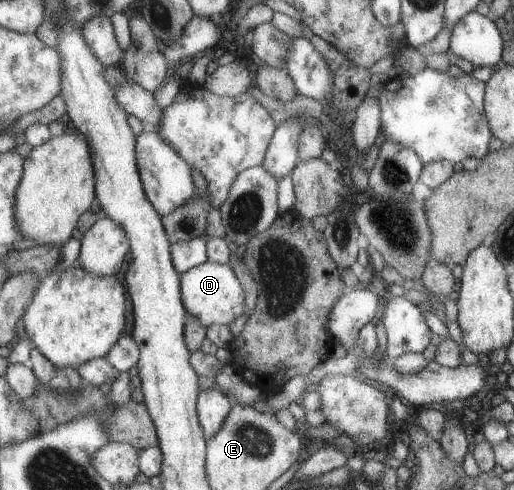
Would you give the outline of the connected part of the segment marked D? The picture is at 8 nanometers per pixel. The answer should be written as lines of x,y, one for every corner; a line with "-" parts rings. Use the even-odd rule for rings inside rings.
206,261
182,274
181,279
182,297
186,308
206,327
210,328
214,323
232,326
234,321
245,313
248,293
236,276
235,269
232,269
228,263

